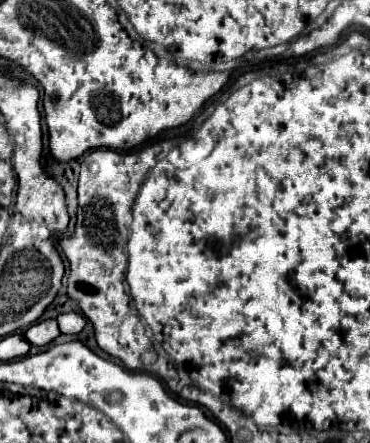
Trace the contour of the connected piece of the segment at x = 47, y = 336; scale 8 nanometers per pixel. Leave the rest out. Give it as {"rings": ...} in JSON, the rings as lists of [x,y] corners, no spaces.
{"rings":[[[47,319],[47,321],[39,321],[35,325],[31,325],[27,331],[25,331],[25,337],[31,345],[49,345],[53,339],[57,339],[61,335],[59,327],[57,327],[57,321],[55,319]]]}

